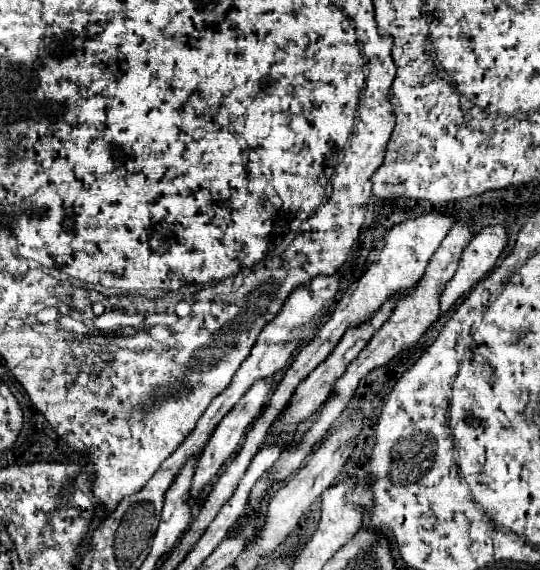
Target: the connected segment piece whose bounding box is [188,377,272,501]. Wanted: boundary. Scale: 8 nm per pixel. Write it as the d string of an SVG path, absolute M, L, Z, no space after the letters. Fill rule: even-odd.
M270 377L268 381L258 381L258 385L252 385L250 391L234 405L234 409L218 423L218 427L216 427L214 435L210 437L206 449L204 449L202 455L198 457L198 465L196 465L196 471L194 471L194 477L192 477L192 485L190 485L190 493L188 493L190 501L194 501L194 499L202 493L202 489L220 473L220 469L224 467L224 463L228 463L228 461L234 457L234 453L236 453L236 449L238 449L238 445L240 445L240 439L244 437L248 425L260 415L262 407L266 405L270 387L272 387L272 377Z

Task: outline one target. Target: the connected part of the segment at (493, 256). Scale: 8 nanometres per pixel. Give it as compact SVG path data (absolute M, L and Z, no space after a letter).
M502 225L484 227L480 233L476 233L474 241L470 241L470 245L464 249L462 263L456 275L446 283L440 295L438 317L448 315L454 303L464 293L468 293L478 281L482 281L488 271L494 269L504 245L506 245L506 229Z

